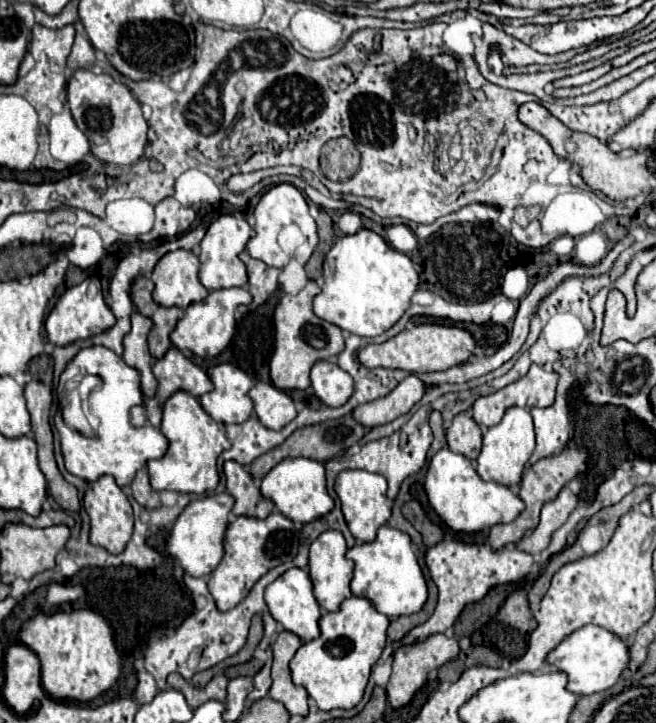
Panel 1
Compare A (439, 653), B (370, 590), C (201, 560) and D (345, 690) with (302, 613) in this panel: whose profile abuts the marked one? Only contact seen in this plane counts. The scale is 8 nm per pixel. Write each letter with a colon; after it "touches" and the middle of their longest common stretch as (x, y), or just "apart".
A: apart
B: apart
C: apart
D: touches (319, 631)

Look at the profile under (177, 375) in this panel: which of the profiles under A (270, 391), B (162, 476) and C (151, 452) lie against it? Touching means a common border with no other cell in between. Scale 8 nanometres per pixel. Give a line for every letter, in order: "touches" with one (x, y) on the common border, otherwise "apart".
A: apart
B: touches (170, 396)
C: touches (153, 425)

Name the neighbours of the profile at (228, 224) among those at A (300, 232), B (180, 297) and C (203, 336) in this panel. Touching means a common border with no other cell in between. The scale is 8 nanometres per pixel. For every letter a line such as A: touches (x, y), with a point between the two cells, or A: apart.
A: touches (249, 239)
B: touches (198, 273)
C: touches (228, 287)

